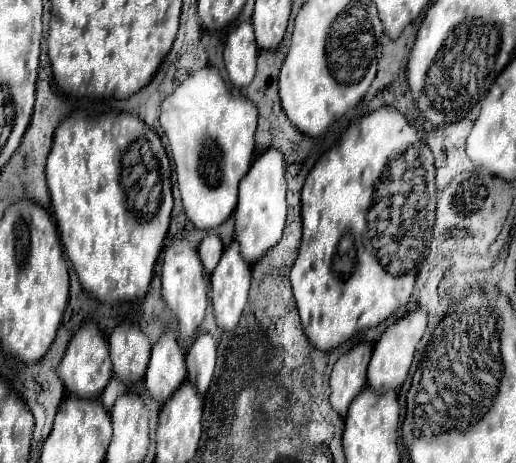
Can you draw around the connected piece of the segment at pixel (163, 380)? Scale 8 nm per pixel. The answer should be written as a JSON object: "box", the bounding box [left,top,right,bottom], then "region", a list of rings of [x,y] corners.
{"box":[145,331,185,405],"region":[[[165,331],[151,351],[145,389],[157,403],[163,405],[173,391],[181,387],[185,377],[185,353],[179,347],[173,331]]]}

